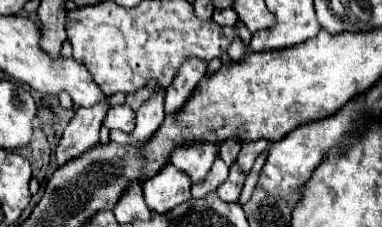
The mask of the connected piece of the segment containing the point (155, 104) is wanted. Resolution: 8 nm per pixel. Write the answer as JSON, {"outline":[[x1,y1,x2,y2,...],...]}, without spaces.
{"outline":[[156,91,136,111,136,129,132,133,112,129,110,139,116,143,132,143,136,147,142,147,152,137,152,133,162,125,162,121,164,121,164,91]]}

